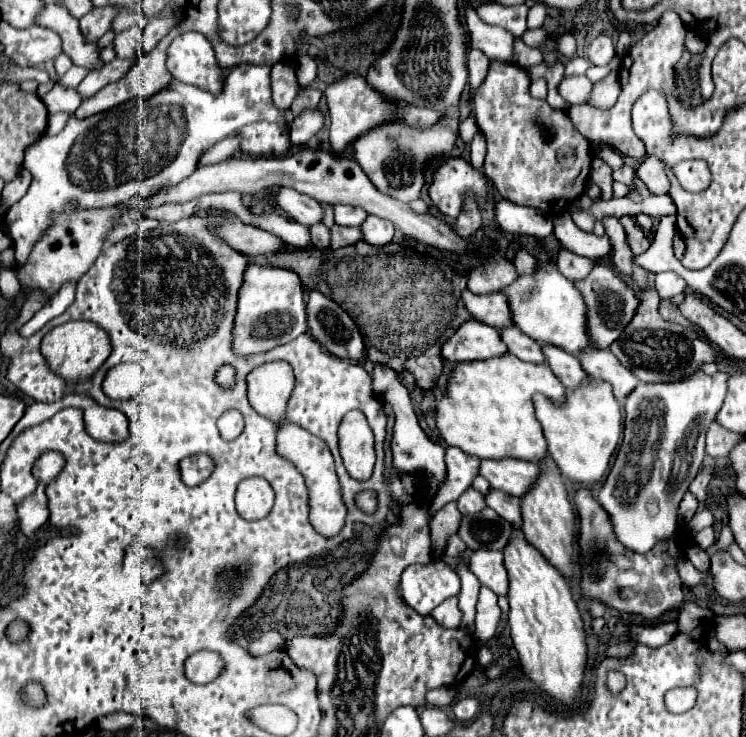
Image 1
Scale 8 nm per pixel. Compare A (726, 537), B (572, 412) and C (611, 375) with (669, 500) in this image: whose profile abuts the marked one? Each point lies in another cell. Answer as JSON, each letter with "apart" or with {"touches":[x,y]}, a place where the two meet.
{"A":"apart","B":{"touches":[619,443]},"C":{"touches":[630,392]}}

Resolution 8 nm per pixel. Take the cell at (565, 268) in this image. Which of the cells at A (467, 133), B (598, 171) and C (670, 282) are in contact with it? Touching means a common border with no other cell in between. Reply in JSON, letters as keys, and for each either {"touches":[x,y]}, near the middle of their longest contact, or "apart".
{"A":"apart","B":"apart","C":"apart"}

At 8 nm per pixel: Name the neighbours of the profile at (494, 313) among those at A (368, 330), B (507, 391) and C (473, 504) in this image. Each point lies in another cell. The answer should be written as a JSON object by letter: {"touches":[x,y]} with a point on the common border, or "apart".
{"A":{"touches":[465,305]},"B":"apart","C":"apart"}

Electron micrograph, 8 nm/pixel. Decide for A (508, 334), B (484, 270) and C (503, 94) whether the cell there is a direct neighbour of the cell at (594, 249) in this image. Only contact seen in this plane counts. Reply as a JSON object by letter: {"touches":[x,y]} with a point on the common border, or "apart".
{"A":"apart","B":"apart","C":{"touches":[560,212]}}

